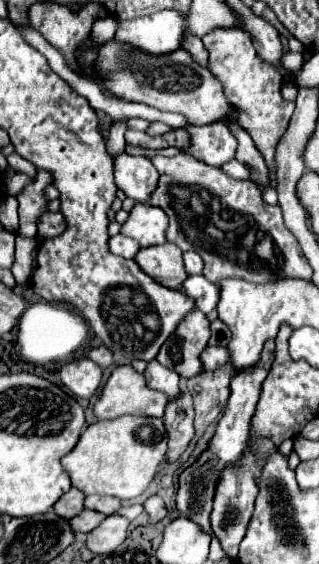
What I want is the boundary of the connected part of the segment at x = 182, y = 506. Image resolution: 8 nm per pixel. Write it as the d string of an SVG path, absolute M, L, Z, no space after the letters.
M268 340L264 344L264 350L262 350L256 366L242 368L240 372L234 372L232 382L230 382L232 394L230 394L230 400L226 404L224 416L218 422L216 434L210 440L208 450L190 468L186 468L180 474L180 490L178 490L178 498L176 498L178 510L184 516L188 516L190 520L198 522L210 534L212 534L212 530L208 524L208 516L212 512L212 488L216 488L216 472L220 472L220 468L224 468L224 464L228 464L228 460L236 460L236 456L240 456L240 452L244 452L244 444L248 444L248 420L252 418L252 412L258 404L264 376L268 376L268 372L270 372L272 352L274 352L274 340Z

